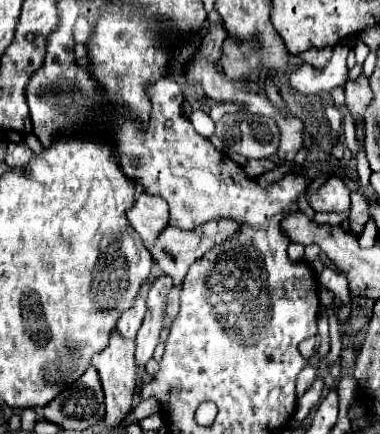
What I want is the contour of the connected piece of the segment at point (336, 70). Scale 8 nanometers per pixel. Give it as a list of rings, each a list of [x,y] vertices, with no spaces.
[[[337,44],[333,48],[333,58],[325,68],[313,68],[309,64],[301,64],[289,70],[289,86],[293,92],[301,96],[317,96],[321,92],[329,92],[347,82],[347,52],[349,46]]]

